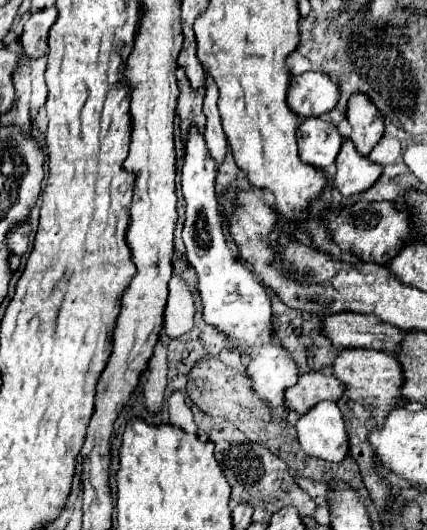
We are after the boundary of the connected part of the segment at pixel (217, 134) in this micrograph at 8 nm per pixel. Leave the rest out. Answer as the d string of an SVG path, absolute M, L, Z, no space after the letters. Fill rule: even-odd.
M207 79L207 95L203 103L203 113L207 117L207 127L205 127L205 143L209 149L211 159L219 165L225 159L227 153L227 139L221 129L221 119L217 111L217 87L213 87L213 79Z

